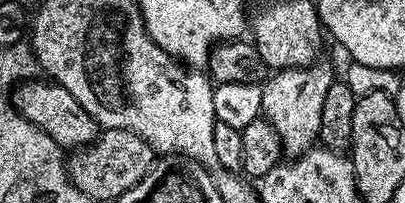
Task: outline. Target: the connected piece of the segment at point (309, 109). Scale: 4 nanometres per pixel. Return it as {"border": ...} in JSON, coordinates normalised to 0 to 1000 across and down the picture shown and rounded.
{"border":[[[785,296],[748,335],[686,345],[644,424],[644,557],[686,655],[694,734],[706,764],[741,768],[753,744],[775,734],[778,704],[790,685],[798,507],[807,498],[807,433],[817,433],[827,394],[820,315],[802,300]]]}

